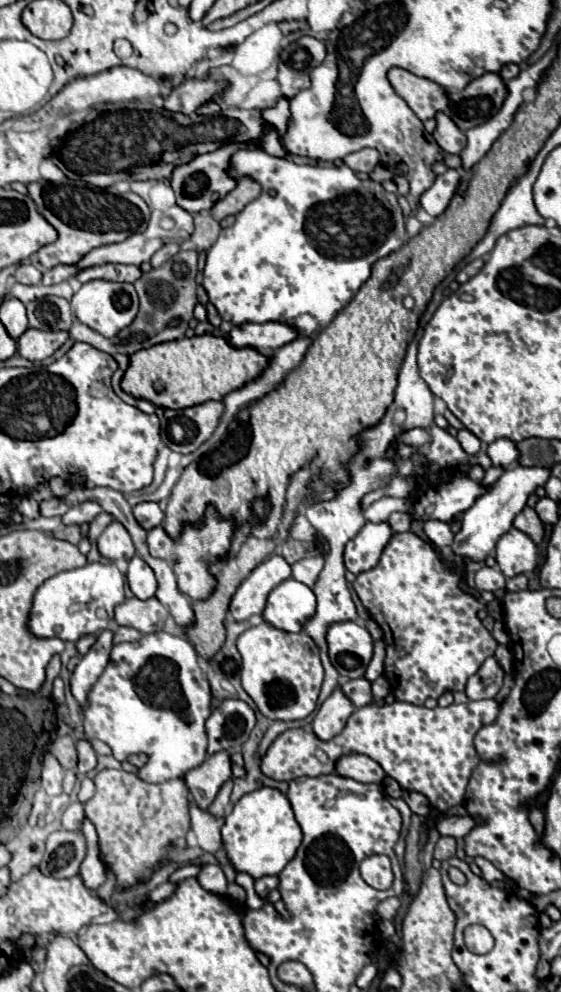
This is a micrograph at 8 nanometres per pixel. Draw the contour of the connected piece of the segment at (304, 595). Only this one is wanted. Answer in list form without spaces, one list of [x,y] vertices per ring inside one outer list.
[[[296,579],[282,581],[270,595],[262,619],[280,631],[302,631],[306,619],[314,615],[316,597],[312,589]]]

